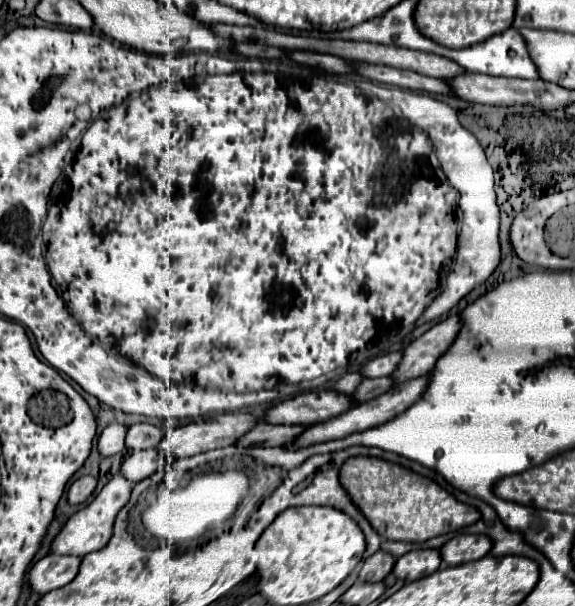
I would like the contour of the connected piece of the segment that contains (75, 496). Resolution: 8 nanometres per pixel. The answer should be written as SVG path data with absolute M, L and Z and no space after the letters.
M87 475L87 477L77 479L77 481L69 487L69 503L71 503L71 505L83 503L85 499L91 497L91 493L95 491L95 487L97 487L97 479L95 479L93 475Z

